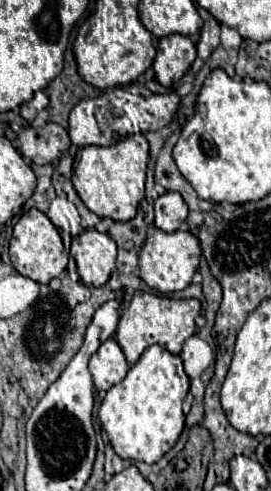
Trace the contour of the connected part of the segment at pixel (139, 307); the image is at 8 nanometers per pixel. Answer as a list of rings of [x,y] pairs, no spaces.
[[[140,290],[134,292],[132,302],[120,314],[120,322],[118,322],[118,330],[116,330],[116,340],[118,340],[120,348],[124,350],[128,364],[132,366],[140,358],[140,354],[152,344],[160,344],[166,350],[170,350],[172,354],[180,354],[184,340],[190,338],[192,334],[196,334],[194,320],[200,314],[200,308],[202,308],[200,302],[194,298],[172,300],[166,296],[156,296],[152,292],[140,292]]]

